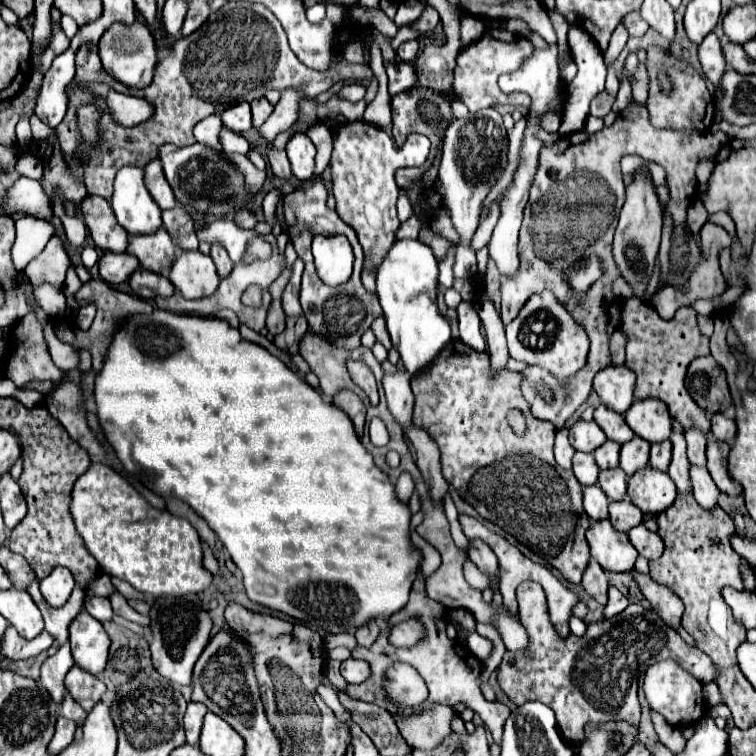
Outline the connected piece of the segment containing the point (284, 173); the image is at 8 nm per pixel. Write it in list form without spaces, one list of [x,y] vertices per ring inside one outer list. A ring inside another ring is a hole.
[[[269,150],[269,164],[271,164],[271,170],[277,178],[283,178],[283,180],[291,180],[293,172],[291,172],[291,164],[289,164],[289,158],[285,154],[285,150]]]

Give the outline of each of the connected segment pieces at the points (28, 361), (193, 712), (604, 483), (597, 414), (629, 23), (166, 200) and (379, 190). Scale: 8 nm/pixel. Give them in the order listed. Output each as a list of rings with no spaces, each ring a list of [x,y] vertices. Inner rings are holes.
[[[27,314],[19,320],[15,328],[15,338],[17,342],[9,344],[11,352],[5,372],[17,388],[25,388],[31,380],[57,382],[63,378],[63,372],[53,364],[49,356],[43,328],[33,314]]]
[[[199,702],[187,704],[183,728],[185,728],[185,734],[187,734],[187,744],[191,744],[191,746],[199,744],[199,734],[201,734],[201,724],[203,724],[205,712],[207,712],[207,708],[203,708],[203,704],[199,704]]]
[[[621,468],[615,470],[601,470],[599,472],[599,486],[609,496],[609,500],[625,500],[627,496],[627,474]]]
[[[599,406],[594,411],[593,419],[597,422],[597,426],[605,432],[605,436],[609,440],[625,444],[625,442],[629,442],[635,436],[631,432],[631,428],[627,426],[625,418],[621,414],[617,414],[617,412],[609,412],[605,406]]]
[[[639,12],[627,14],[627,16],[623,18],[623,22],[625,22],[627,30],[629,30],[629,36],[637,36],[637,38],[641,38],[641,36],[647,32],[647,28],[649,28],[649,24],[639,16]]]
[[[151,160],[145,168],[145,186],[147,190],[151,192],[153,200],[159,204],[161,210],[167,210],[167,208],[175,208],[177,200],[173,198],[173,192],[171,192],[171,186],[167,184],[165,176],[163,176],[163,168],[159,164],[159,160]]]
[[[365,120],[347,122],[335,130],[331,156],[333,196],[337,200],[335,212],[357,232],[359,244],[365,252],[365,270],[379,268],[385,254],[395,242],[395,232],[401,224],[395,208],[399,196],[395,170],[401,166],[421,166],[427,160],[429,148],[431,142],[423,134],[411,134],[403,148],[399,148],[383,128],[377,128]]]

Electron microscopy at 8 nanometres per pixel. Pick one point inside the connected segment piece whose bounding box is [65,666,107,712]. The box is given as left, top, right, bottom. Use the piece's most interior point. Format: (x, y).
(87, 690)

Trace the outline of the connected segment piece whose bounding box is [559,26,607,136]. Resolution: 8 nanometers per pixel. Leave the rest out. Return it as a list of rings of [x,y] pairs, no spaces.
[[[571,26],[569,28],[569,48],[571,48],[571,56],[573,56],[575,64],[579,66],[579,72],[577,72],[575,80],[571,84],[567,84],[567,88],[565,88],[567,100],[563,104],[563,118],[561,118],[561,126],[559,126],[561,136],[573,134],[573,132],[579,132],[585,128],[585,120],[589,116],[589,104],[599,92],[605,90],[605,74],[607,74],[603,54],[599,52],[599,48],[591,40],[591,36],[587,36],[587,32]]]

